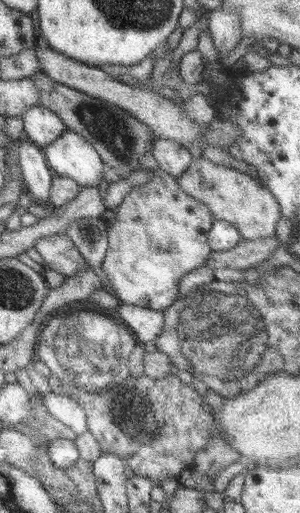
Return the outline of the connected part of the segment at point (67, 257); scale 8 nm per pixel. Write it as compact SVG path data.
M56 233L37 239L34 248L40 253L49 269L61 273L65 278L89 267L82 253L66 234Z

